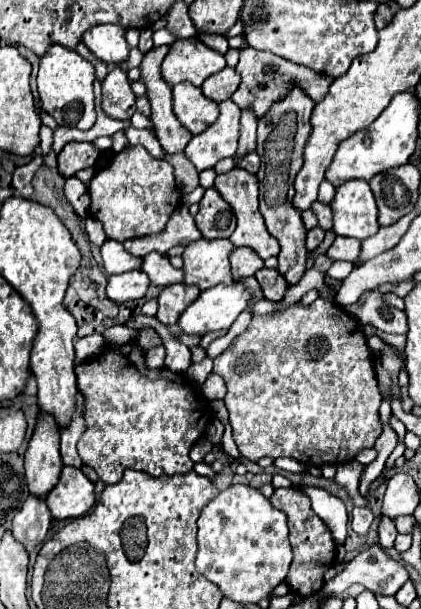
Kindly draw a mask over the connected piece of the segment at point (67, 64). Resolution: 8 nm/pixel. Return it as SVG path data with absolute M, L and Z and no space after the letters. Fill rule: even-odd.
M51 44L47 54L41 58L37 88L41 98L41 108L47 110L57 124L73 126L79 130L89 130L95 124L95 96L93 96L95 68L75 50L69 50L61 44Z

